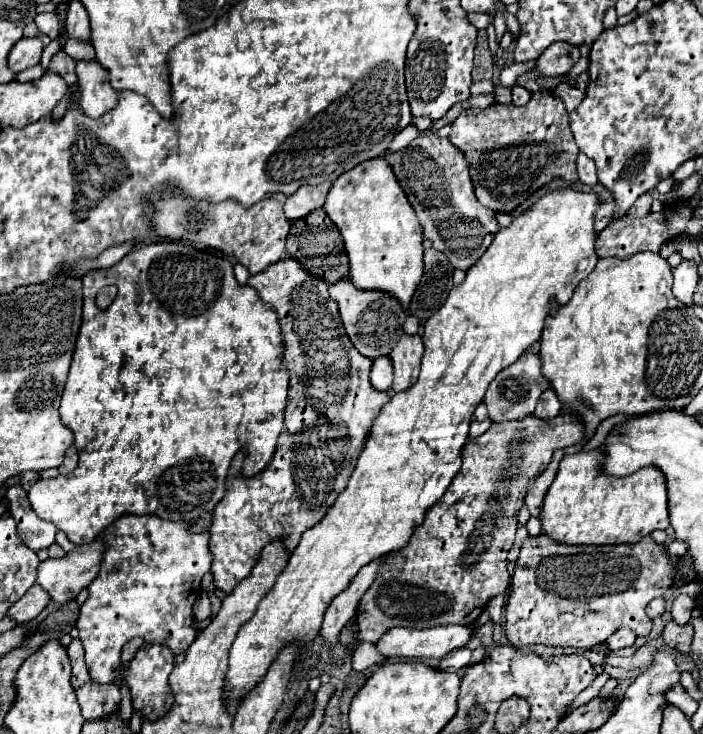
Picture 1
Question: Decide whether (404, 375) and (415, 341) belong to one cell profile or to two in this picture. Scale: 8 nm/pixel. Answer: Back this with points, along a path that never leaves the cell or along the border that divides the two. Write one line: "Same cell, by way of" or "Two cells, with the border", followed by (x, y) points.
Same cell, by way of (405, 362), (416, 357)

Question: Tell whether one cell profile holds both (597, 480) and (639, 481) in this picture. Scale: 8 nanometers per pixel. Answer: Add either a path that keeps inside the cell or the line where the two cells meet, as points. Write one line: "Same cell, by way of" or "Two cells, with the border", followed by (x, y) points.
Same cell, by way of (609, 489), (622, 492), (628, 484)

